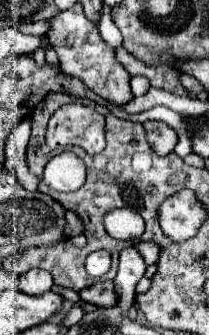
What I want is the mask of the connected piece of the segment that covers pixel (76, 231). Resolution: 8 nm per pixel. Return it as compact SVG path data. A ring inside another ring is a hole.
M65 209L65 218L64 233L66 237L71 238L84 232L82 221L75 212Z

